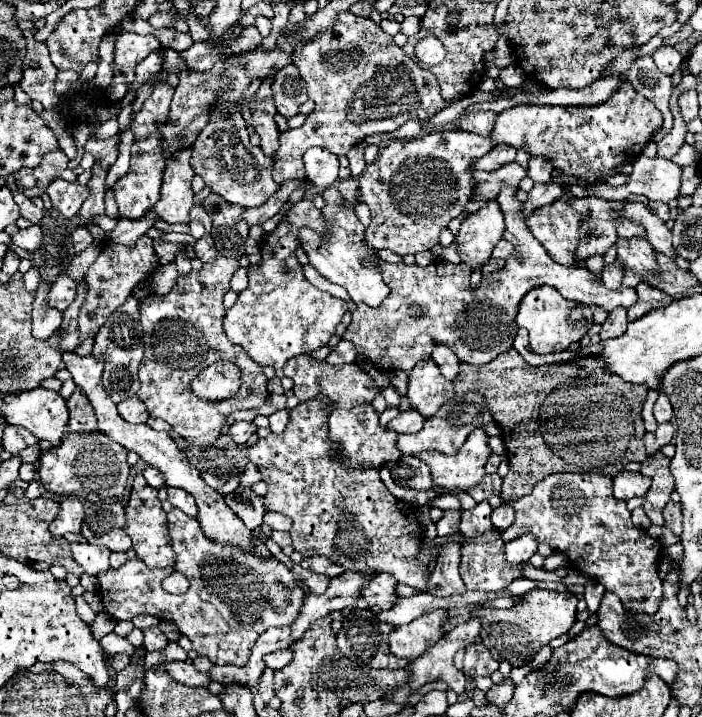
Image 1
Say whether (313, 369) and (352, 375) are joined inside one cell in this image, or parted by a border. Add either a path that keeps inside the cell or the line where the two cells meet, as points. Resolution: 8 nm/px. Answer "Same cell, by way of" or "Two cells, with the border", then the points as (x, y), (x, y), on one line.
Same cell, by way of (331, 377)

